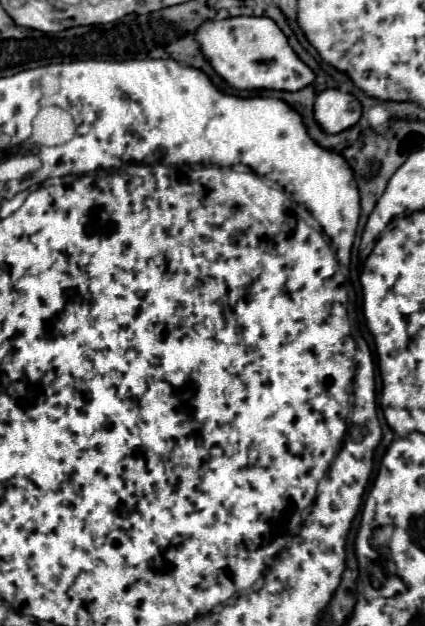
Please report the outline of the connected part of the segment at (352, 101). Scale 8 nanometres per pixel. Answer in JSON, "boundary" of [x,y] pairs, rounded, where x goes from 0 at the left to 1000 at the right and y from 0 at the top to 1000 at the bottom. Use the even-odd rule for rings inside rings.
{"boundary":[[[772,141],[744,153],[739,188],[776,214],[805,211],[833,201],[852,185],[852,169],[842,157],[824,147]]]}

